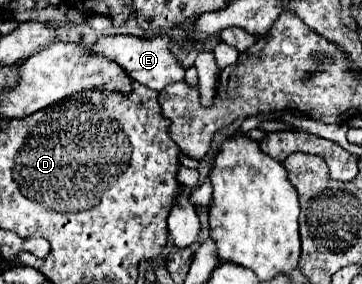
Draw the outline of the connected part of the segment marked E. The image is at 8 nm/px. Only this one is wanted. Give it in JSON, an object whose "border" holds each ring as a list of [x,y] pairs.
{"border":[[[104,35],[92,47],[88,47],[88,51],[100,53],[102,57],[116,61],[138,83],[150,89],[162,91],[166,85],[184,79],[184,67],[178,63],[176,55],[170,51],[170,43],[172,43],[172,35],[156,35],[152,39],[142,39],[136,35]]]}

